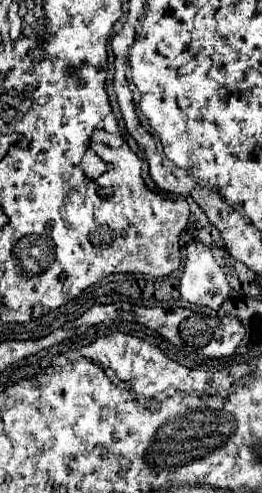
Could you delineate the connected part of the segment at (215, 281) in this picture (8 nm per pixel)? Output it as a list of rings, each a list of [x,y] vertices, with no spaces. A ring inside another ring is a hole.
[[[192,244],[186,248],[184,274],[180,278],[178,292],[182,300],[206,306],[214,312],[218,312],[222,302],[228,298],[228,280],[204,244]]]

